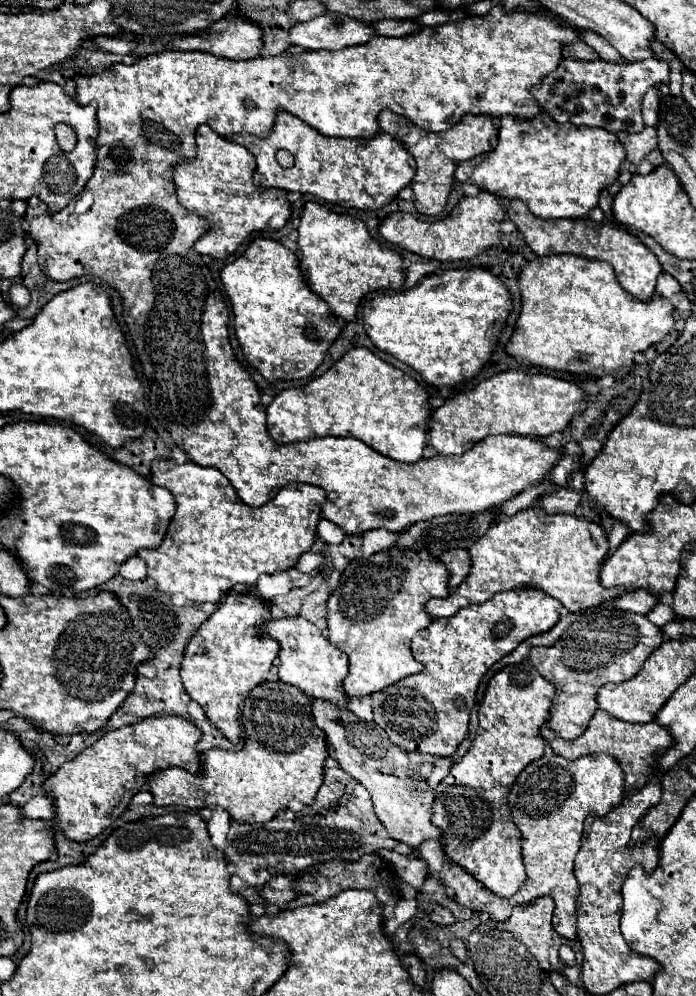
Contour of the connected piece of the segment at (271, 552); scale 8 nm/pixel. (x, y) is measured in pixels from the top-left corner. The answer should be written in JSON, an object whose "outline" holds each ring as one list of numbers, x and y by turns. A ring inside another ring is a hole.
{"outline":[[170,458,152,462,152,482,172,492,176,500,176,514,170,522,168,534,160,548,140,550,138,556,148,564,148,576,156,582,156,588,168,594,184,594,192,602,218,604,220,596,232,590,234,584,254,586,260,574,274,574,296,566,300,554,308,552,316,540,316,524,320,520,324,490,308,484,292,484,282,488,276,498,260,508,246,506,237,496,229,480,216,468,198,466,194,462,176,464]]}

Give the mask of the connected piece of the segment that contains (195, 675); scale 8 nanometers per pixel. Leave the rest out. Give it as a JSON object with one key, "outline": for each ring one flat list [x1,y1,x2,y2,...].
{"outline":[[254,590,230,592,226,602,222,602,192,634,184,652,180,676,186,692,206,710,208,720,220,728,232,744,240,742,240,706,250,690,266,680,280,650,280,644,274,638,258,632,258,626,268,620,272,620,268,600,258,596]]}

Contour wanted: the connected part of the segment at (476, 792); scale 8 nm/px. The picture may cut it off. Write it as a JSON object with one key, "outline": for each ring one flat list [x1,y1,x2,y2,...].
{"outline":[[508,664,500,672,496,672,484,692,484,698,478,706,478,730,472,742,472,748,452,766,450,774,436,788,434,816,432,824,444,832,442,846,446,856,460,864,466,872,470,872,476,880,480,880,488,890,498,896,512,896,520,888,520,880,526,880,526,870,522,864,522,836,516,824,512,822,512,812,506,816,506,794,512,788,516,776,536,758,544,754,544,738,540,736,540,726,550,716,550,708,554,702,556,688,548,682,540,672,530,664]]}

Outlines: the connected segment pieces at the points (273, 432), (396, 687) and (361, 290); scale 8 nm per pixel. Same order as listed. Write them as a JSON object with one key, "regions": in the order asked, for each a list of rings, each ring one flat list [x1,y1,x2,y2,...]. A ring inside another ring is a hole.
{"regions":[[[368,348,348,350,324,376,304,387,282,390,268,406,268,432,280,444,318,436,354,436,376,452,398,460,418,462,428,444,430,394,400,368,378,358]],[[522,588,496,594,484,604,466,606,452,618,434,618,428,628,412,638,412,656,424,664,424,670,372,694,374,722,388,734,388,738,396,746,406,752,416,750,432,756,452,756,468,734,470,712,476,704,476,690,482,682,484,672,488,672,492,664,508,656,522,640,548,632,558,622,560,608,562,604,556,602,550,594,536,588]],[[306,202,298,234,300,266,310,288,346,322,356,320,356,308,370,290,398,290,404,286,402,256,378,240,372,242,370,232,360,218,330,212,318,202]]]}

